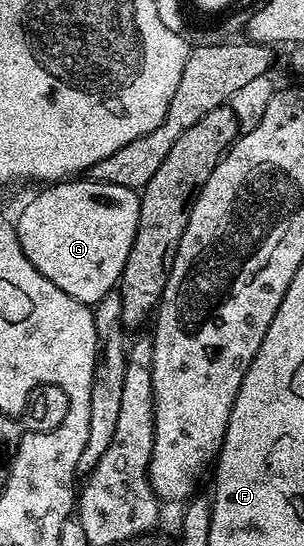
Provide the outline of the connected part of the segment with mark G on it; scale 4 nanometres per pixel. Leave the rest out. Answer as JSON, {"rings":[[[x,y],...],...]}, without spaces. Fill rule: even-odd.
{"rings":[[[67,178],[43,188],[16,216],[20,246],[28,262],[48,282],[56,282],[76,302],[96,305],[104,294],[115,291],[122,279],[140,218],[139,193],[128,186],[112,186],[89,178]]]}

